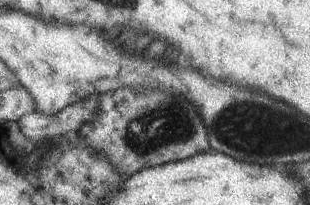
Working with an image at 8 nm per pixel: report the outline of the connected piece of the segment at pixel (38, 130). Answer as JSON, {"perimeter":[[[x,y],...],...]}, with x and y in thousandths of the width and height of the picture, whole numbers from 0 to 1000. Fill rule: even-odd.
{"perimeter":[[[294,468],[294,488],[248,498],[197,537],[197,556],[184,566],[145,566],[132,546],[87,556],[61,585],[61,624],[74,663],[100,693],[197,673],[197,663],[255,644],[306,566],[313,527],[319,527],[319,488],[313,468]]]}

